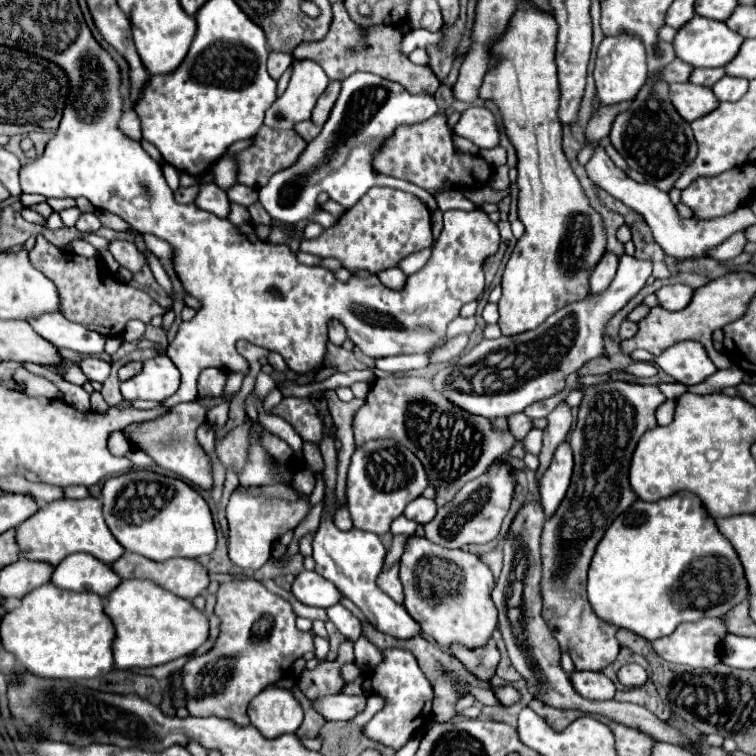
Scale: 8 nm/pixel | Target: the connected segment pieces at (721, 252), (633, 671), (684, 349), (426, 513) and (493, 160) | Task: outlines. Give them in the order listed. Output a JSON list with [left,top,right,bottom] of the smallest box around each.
[[708,230,746,262],[618,664,648,686],[631,342,716,386],[404,496,438,524],[480,148,506,168]]

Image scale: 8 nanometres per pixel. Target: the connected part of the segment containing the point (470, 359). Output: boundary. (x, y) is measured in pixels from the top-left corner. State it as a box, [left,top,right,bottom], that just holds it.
[432,254,650,420]

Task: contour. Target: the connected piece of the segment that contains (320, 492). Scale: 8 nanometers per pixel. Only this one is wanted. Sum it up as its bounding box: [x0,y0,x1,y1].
[309,474,325,508]

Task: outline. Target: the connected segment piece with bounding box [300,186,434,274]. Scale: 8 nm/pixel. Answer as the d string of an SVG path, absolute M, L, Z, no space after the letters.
M376 186L370 188L352 208L348 208L332 228L324 230L314 240L304 240L300 250L320 258L336 258L350 274L356 274L358 270L378 274L398 266L398 262L408 254L430 248L432 242L430 212L424 202L414 194Z

